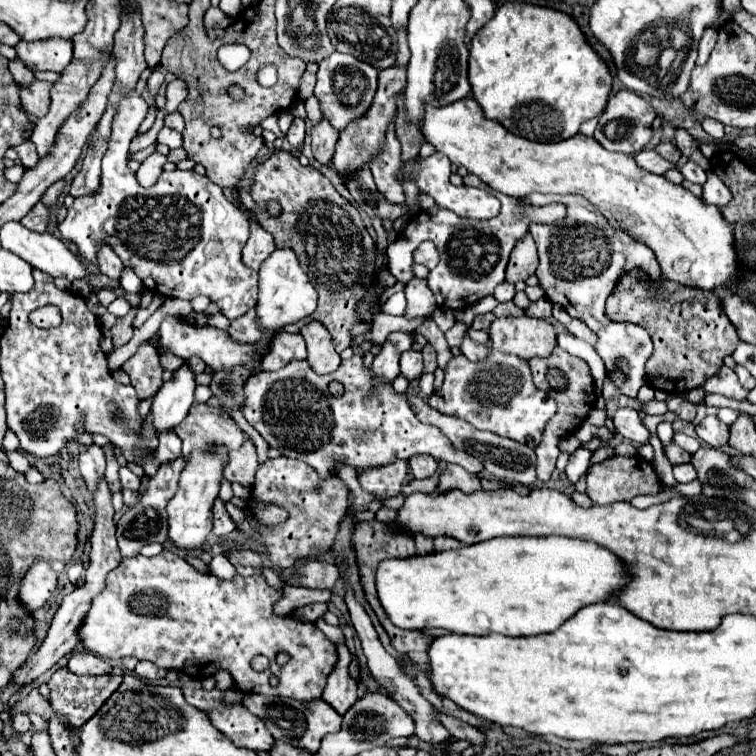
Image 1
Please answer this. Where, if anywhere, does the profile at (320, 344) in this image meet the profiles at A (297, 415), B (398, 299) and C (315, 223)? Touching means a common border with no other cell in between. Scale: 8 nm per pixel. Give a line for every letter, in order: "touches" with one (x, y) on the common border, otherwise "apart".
A: touches (322, 374)
B: apart
C: touches (327, 332)

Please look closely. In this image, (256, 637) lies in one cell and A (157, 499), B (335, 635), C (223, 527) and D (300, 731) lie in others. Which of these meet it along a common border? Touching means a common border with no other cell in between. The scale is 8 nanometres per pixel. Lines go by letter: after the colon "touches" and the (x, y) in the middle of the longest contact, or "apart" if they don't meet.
A: touches (131, 556)
B: touches (325, 634)
C: apart
D: touches (282, 696)

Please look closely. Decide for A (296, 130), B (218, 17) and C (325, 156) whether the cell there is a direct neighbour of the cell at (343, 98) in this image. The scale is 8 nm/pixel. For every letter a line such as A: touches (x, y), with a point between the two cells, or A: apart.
A: apart
B: apart
C: touches (331, 124)

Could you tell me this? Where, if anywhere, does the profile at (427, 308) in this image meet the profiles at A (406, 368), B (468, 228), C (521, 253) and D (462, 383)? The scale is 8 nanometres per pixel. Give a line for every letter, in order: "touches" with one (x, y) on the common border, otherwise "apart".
A: apart
B: touches (431, 292)
C: apart
D: apart

